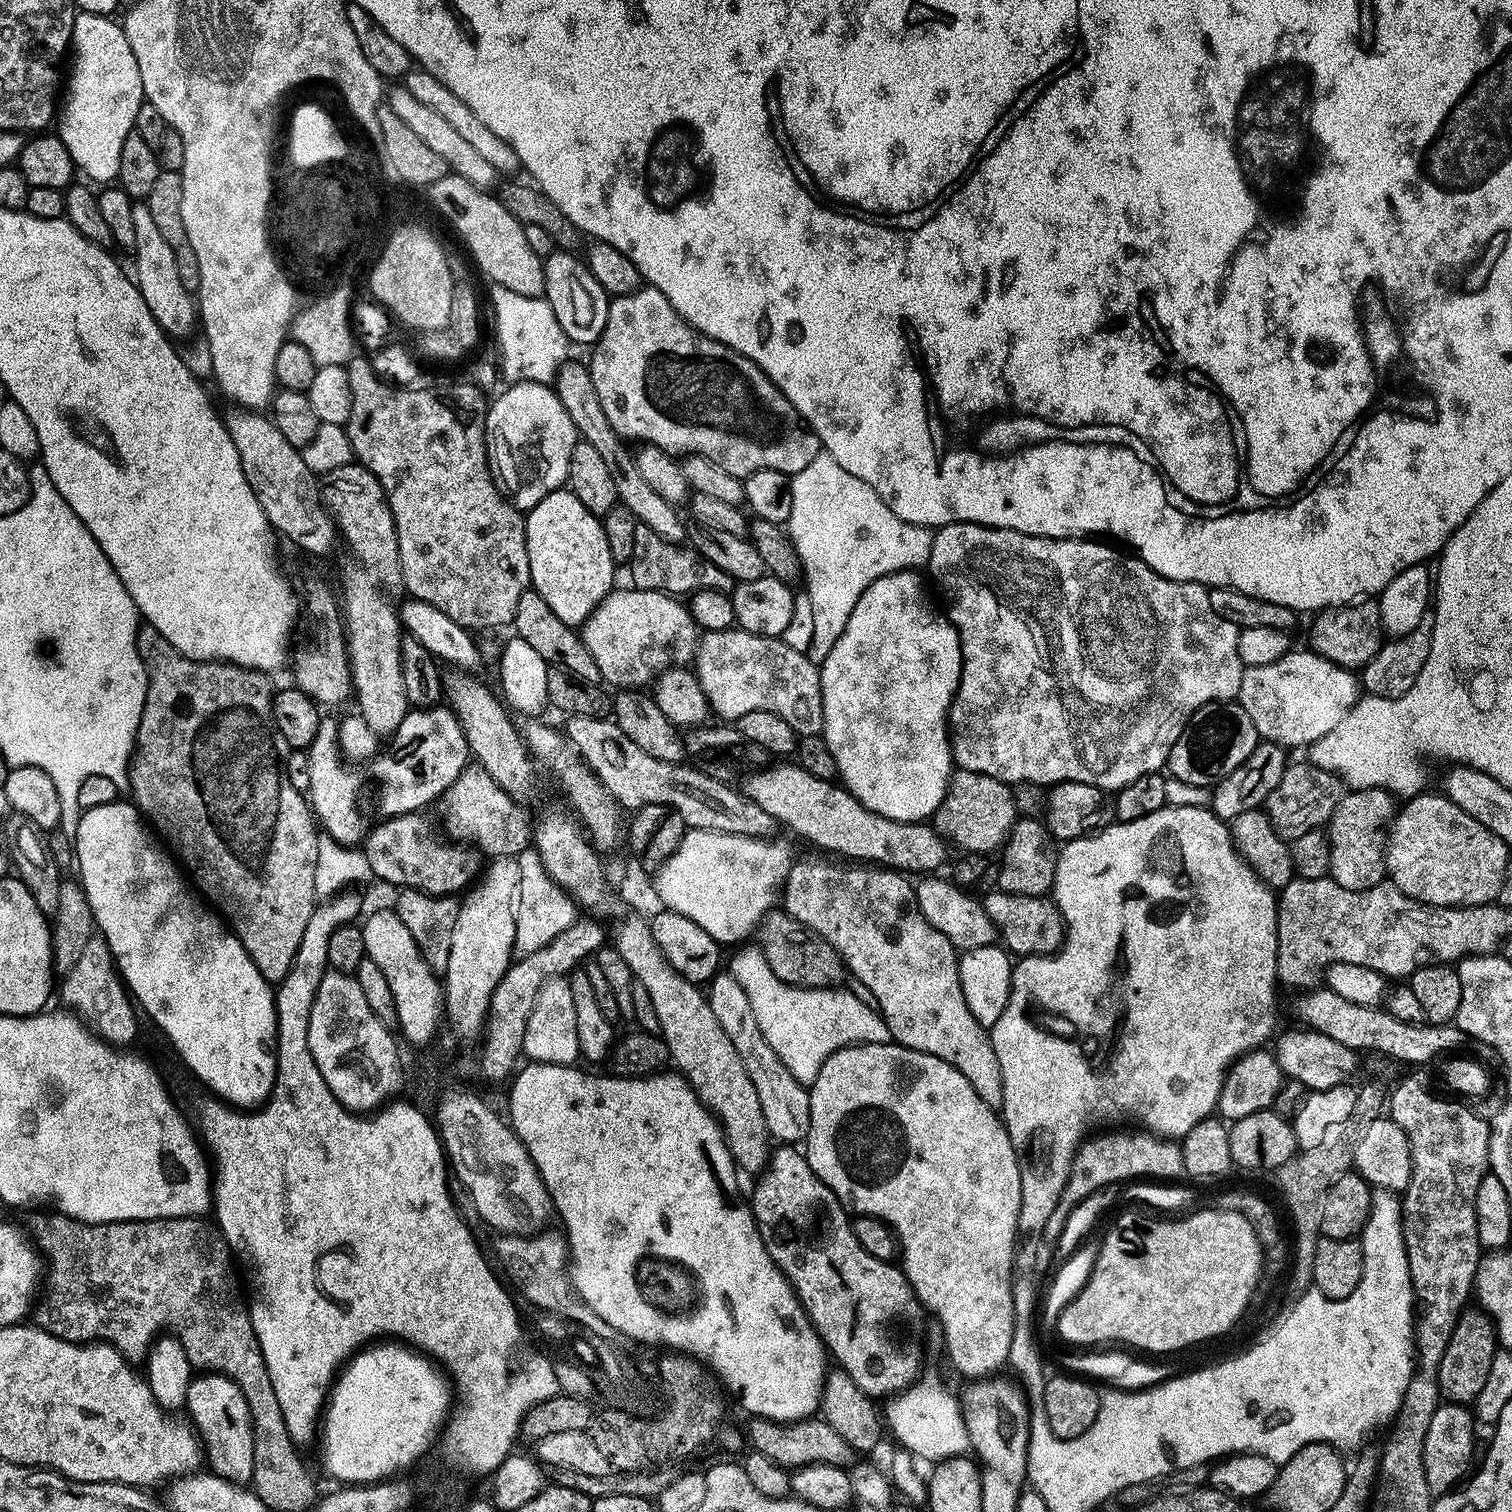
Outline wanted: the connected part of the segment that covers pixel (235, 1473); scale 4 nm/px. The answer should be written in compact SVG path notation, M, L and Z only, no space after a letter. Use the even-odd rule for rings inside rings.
M196 1378L188 1385L188 1399L186 1401L186 1412L192 1415L190 1421L201 1445L203 1455L206 1457L206 1464L209 1464L211 1475L219 1476L230 1484L247 1485L252 1479L252 1437L247 1431L244 1432L236 1424L247 1425L250 1417L248 1404L244 1401L240 1387L233 1384L227 1378Z

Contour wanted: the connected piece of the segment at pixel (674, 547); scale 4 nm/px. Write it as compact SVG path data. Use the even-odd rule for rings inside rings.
M637 523L634 534L634 554L630 561L632 568L631 583L637 588L663 590L669 594L680 594L683 588L713 588L725 594L731 593L734 587L732 577L726 575L718 566L714 566L696 551L695 547L680 548L679 543L663 540L657 532Z

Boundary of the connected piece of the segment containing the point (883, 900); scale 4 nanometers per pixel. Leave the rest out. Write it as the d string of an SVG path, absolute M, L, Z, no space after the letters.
M820 860L791 865L782 885L783 907L836 947L847 971L868 987L895 1043L950 1062L966 1074L986 1106L1003 1109L998 1054L994 1054L989 1029L983 1028L966 1006L957 949L923 917L913 881L903 871L856 867L860 868L839 868Z

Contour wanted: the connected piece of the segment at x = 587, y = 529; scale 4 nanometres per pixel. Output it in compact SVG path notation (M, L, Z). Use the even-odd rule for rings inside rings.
M557 490L527 509L524 529L531 587L546 598L558 618L573 626L583 625L614 588L614 561L601 517L590 514L571 490Z

